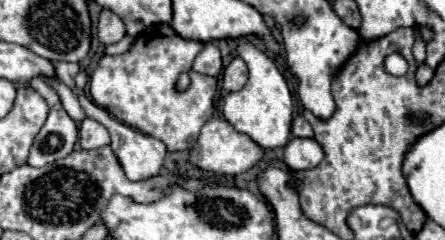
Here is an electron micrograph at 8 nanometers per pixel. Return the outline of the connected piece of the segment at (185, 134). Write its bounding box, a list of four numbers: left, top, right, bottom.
[90,24,216,152]

